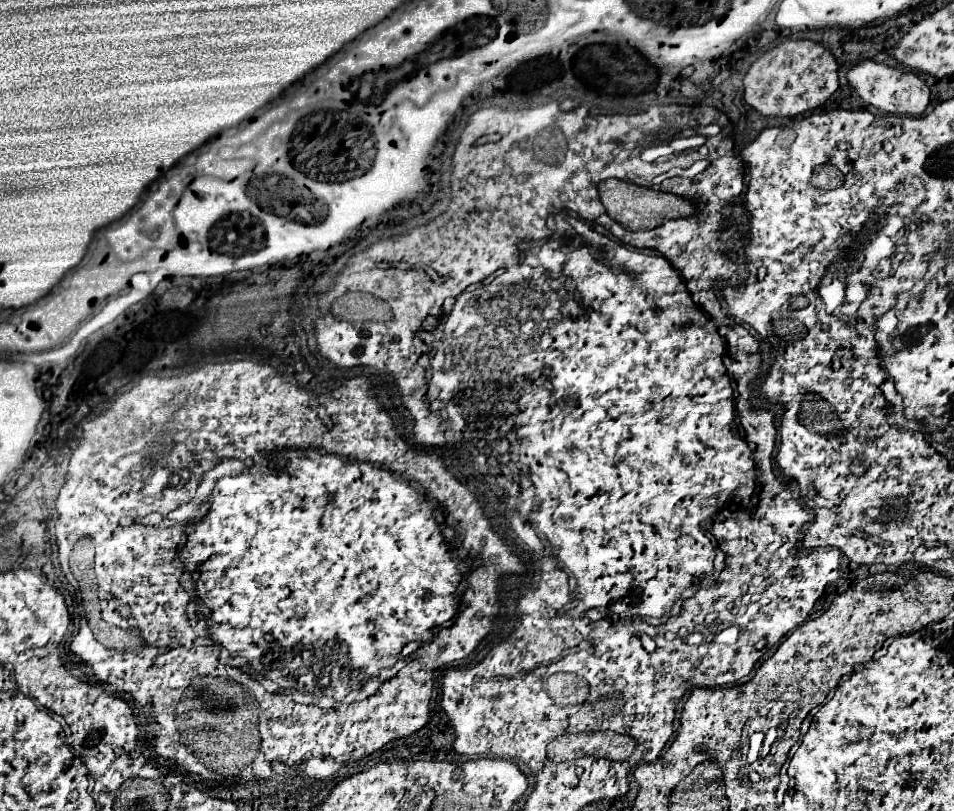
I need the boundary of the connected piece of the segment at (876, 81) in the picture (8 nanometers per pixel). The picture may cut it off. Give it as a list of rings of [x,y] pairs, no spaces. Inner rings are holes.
[[[863,60],[859,64],[855,64],[853,68],[849,68],[847,72],[847,80],[849,84],[855,88],[855,92],[871,106],[889,112],[889,114],[909,114],[909,116],[921,116],[929,104],[929,88],[927,84],[913,72],[899,72],[897,68],[891,68],[887,64],[881,62],[873,62],[873,60]]]

